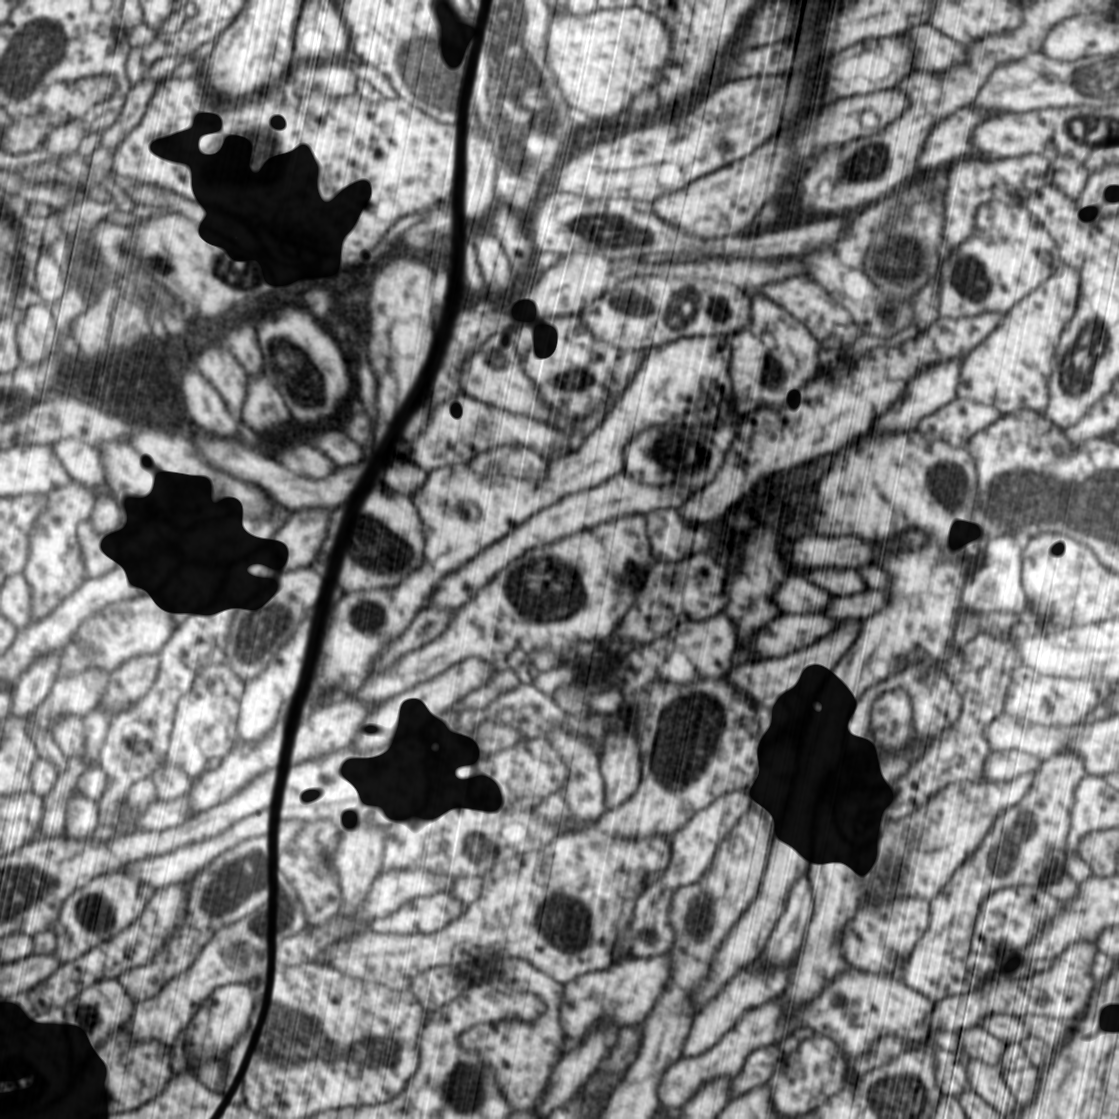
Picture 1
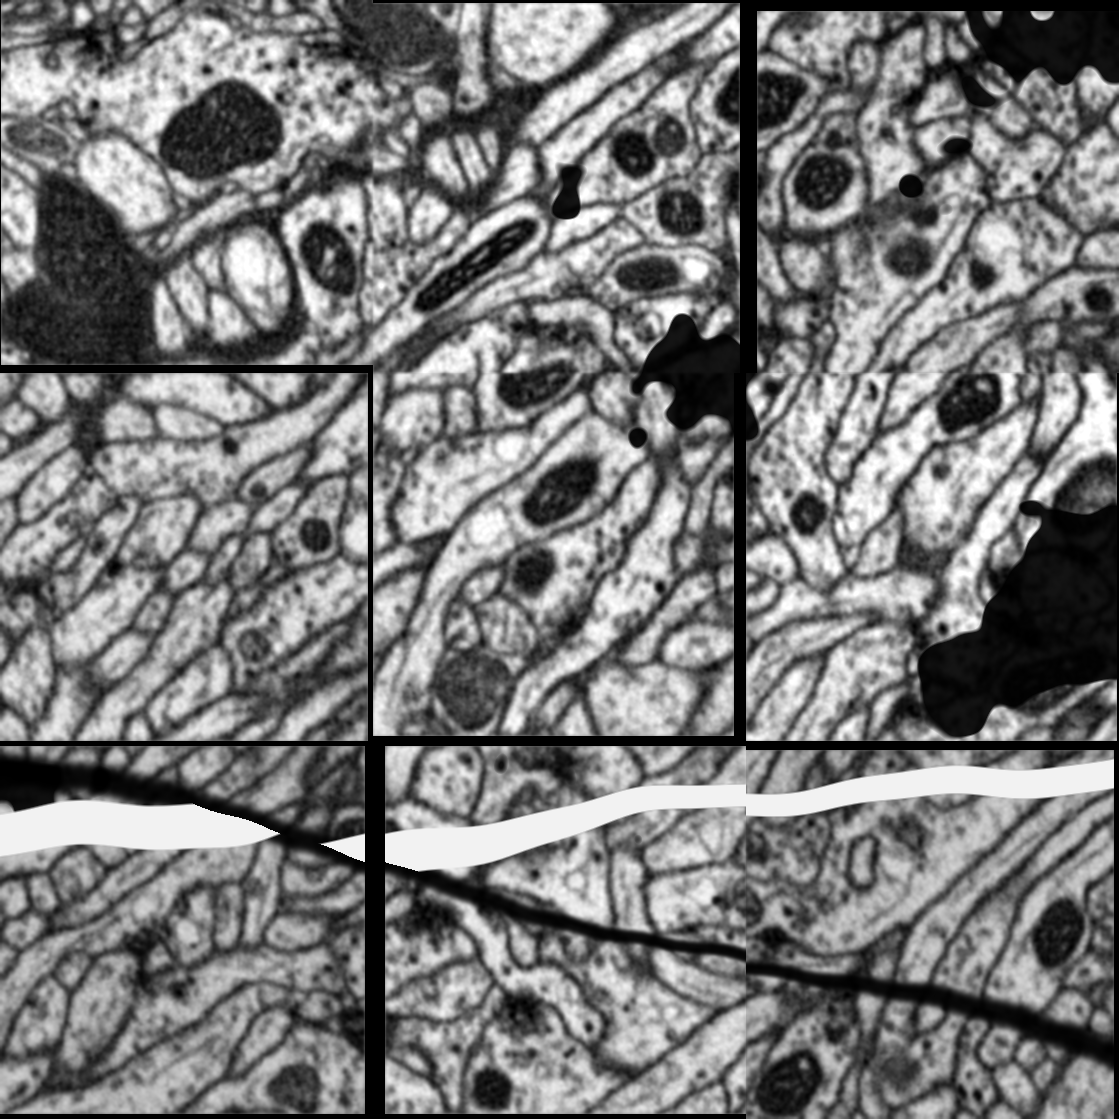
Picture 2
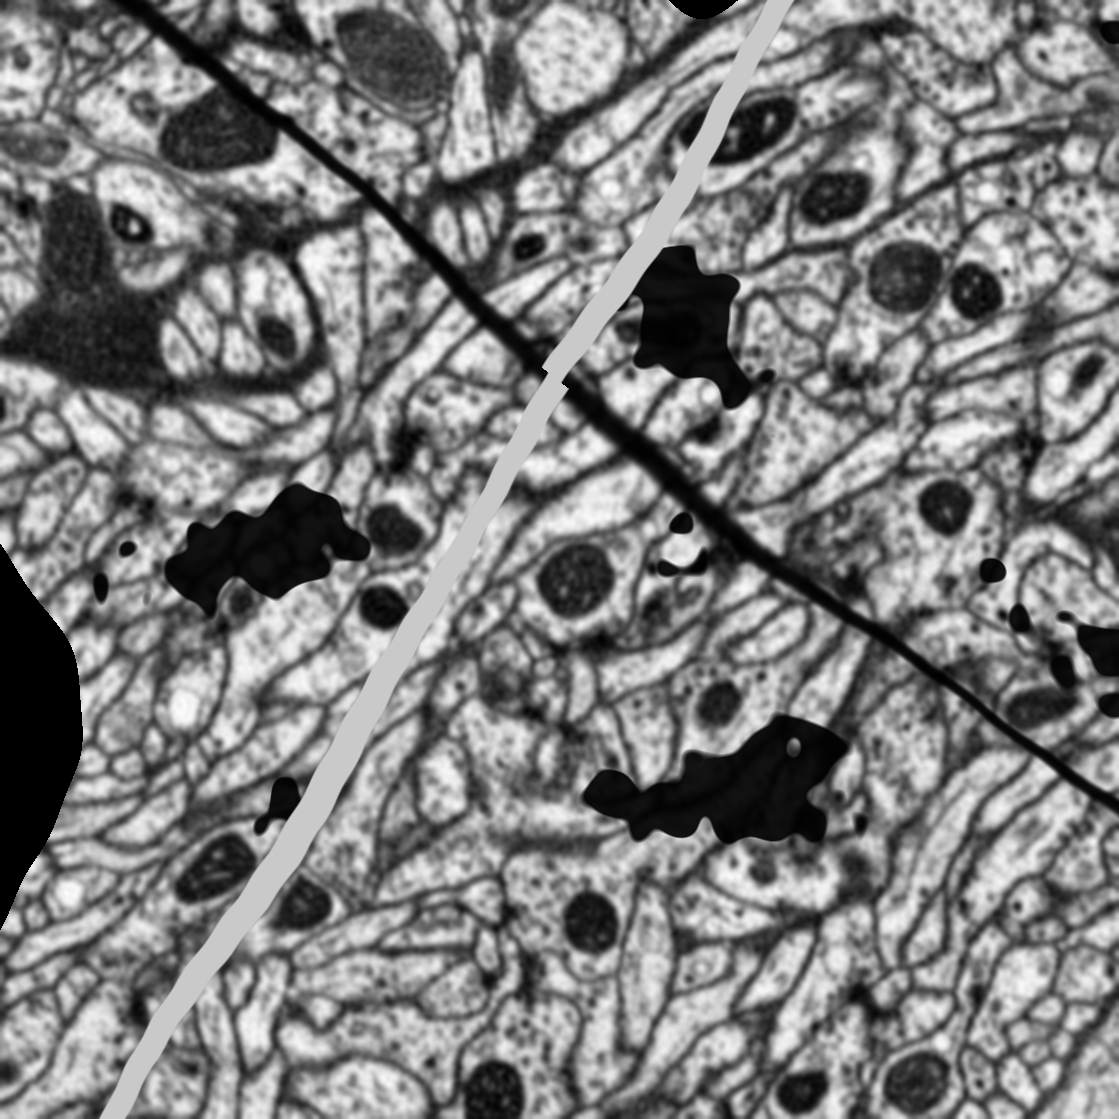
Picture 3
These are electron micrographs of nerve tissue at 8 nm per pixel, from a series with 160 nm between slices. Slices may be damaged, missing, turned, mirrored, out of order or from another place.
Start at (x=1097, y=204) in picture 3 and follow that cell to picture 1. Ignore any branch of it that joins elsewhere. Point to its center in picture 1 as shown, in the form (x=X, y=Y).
(x=1113, y=259)

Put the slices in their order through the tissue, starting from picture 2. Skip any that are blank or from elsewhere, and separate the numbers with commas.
2, 3, 1

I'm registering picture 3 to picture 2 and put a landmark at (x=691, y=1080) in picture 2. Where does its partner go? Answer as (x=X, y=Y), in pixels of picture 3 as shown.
(x=695, y=1085)

